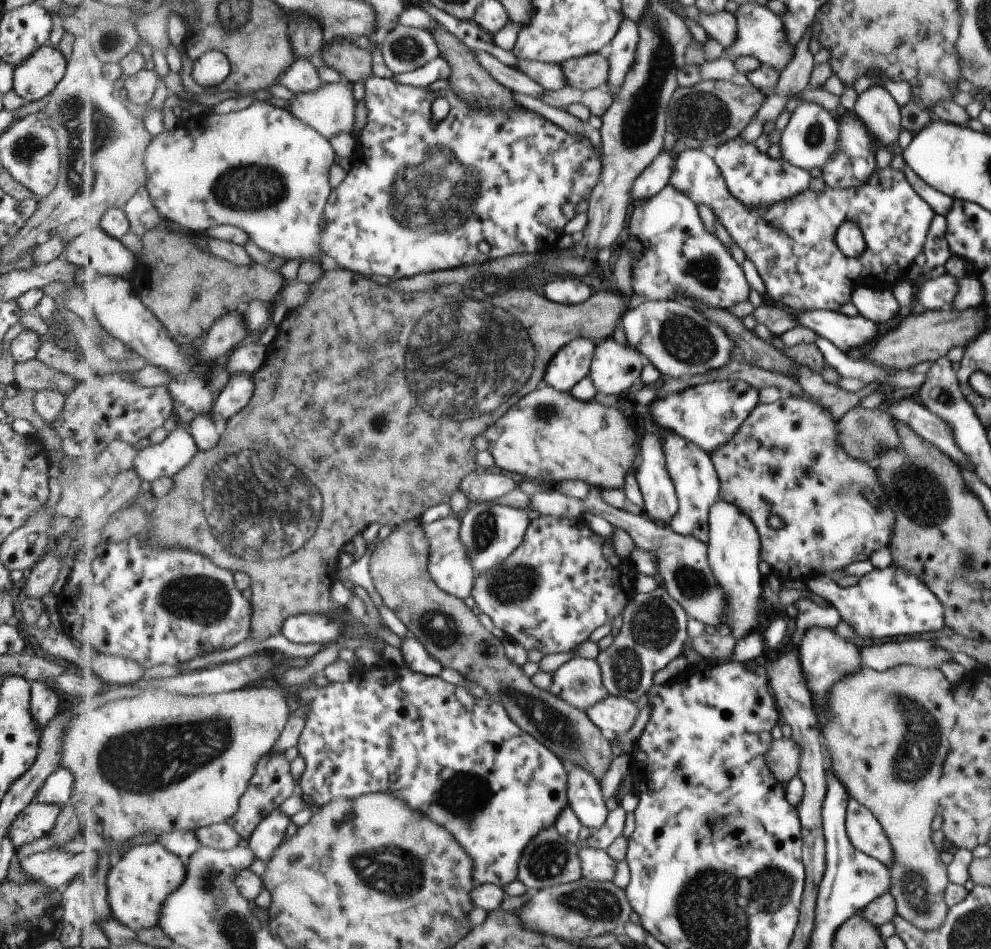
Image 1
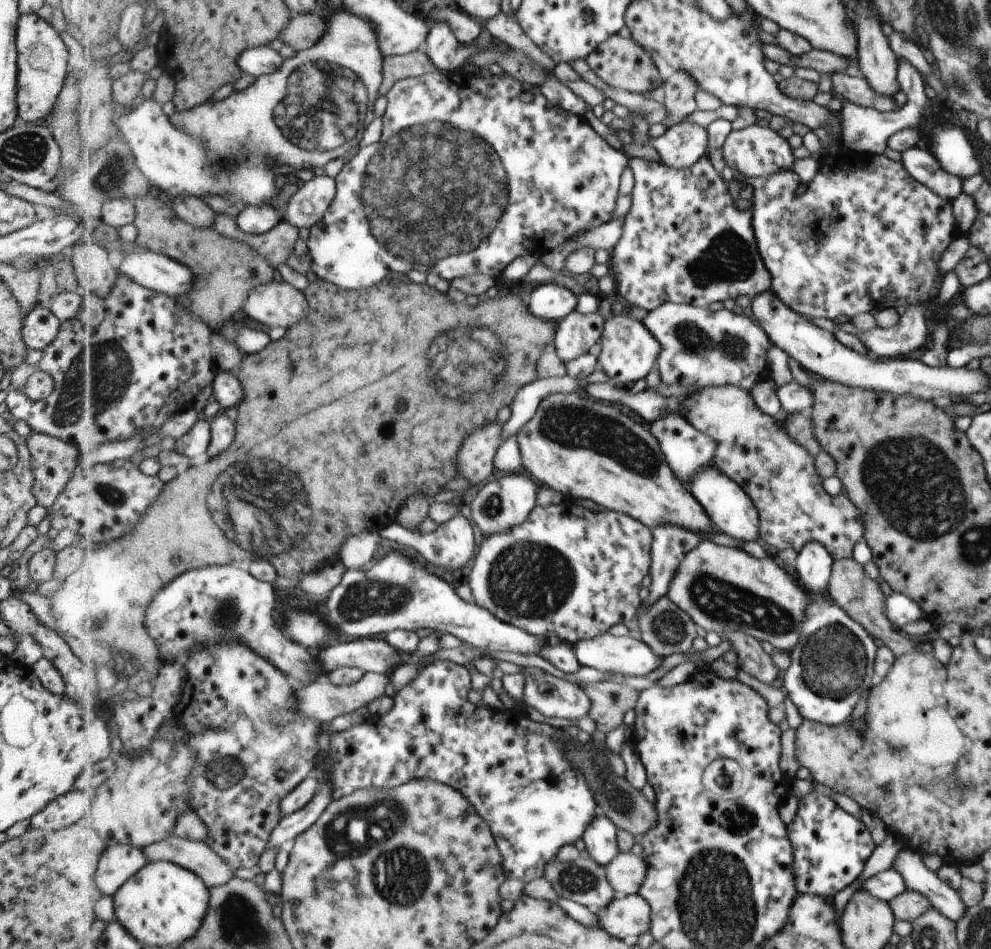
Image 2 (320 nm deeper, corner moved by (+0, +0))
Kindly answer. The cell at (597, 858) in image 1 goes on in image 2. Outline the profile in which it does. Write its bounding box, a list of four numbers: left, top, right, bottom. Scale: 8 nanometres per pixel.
[605,852,648,896]

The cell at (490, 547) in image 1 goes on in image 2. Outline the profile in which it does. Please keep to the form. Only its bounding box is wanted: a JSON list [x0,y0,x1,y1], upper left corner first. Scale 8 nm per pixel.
[466,473,541,537]

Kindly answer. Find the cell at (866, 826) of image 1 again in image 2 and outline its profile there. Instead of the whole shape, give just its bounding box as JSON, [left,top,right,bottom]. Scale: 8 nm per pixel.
[892,847,966,923]

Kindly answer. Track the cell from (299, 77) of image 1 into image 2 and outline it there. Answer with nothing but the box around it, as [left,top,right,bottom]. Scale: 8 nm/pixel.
[238,45,283,79]

